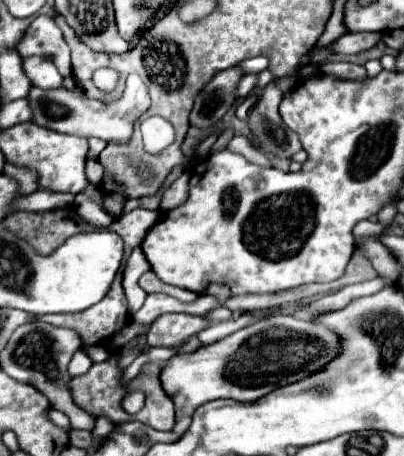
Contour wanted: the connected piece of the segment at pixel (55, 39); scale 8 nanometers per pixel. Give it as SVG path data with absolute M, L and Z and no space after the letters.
M39 16L29 24L23 38L17 42L17 52L21 56L35 56L35 54L51 56L61 76L71 74L69 46L63 40L61 30L49 16Z

